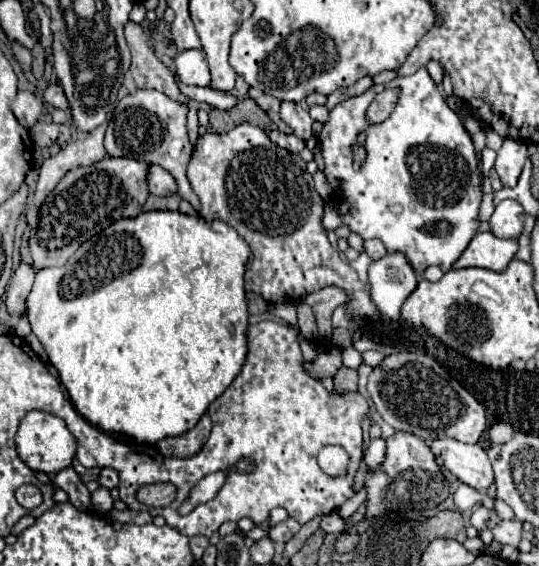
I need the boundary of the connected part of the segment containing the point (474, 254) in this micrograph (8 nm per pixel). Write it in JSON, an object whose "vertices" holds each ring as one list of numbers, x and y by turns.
{"vertices":[[477,233,455,267,483,267,491,271,505,271,517,255,519,243,515,239,499,239,493,233]]}

